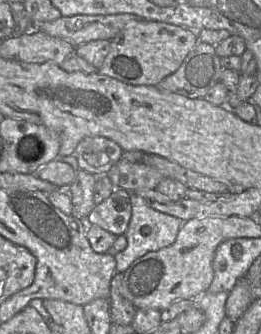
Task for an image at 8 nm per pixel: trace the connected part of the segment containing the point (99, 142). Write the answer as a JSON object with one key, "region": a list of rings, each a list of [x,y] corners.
{"region":[[[86,137],[82,139],[73,155],[77,158],[80,170],[97,177],[107,174],[112,166],[122,158],[123,149],[106,137]]]}

